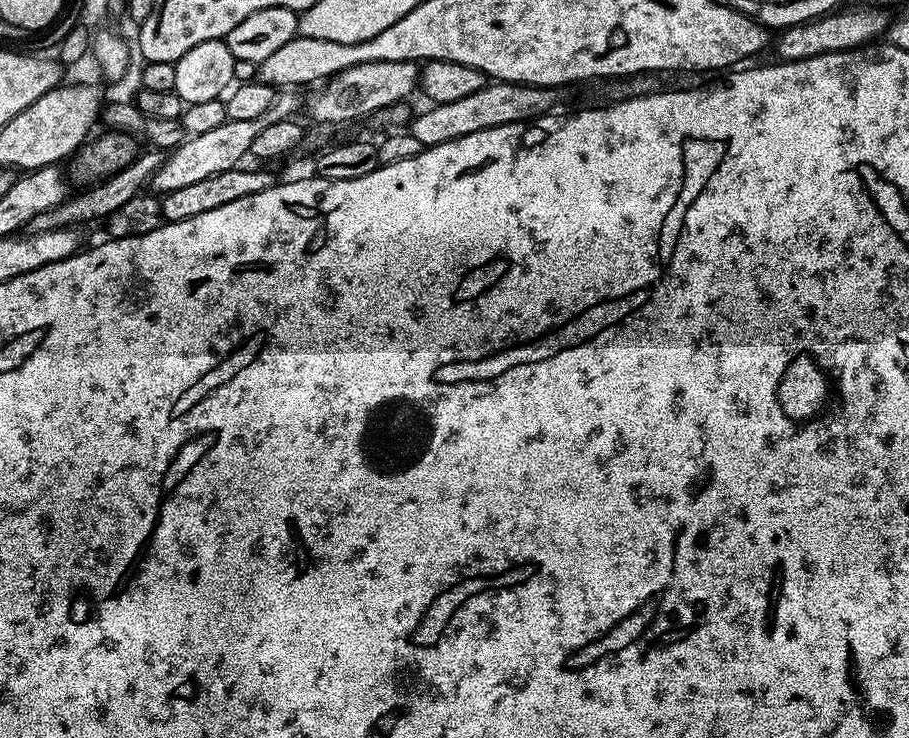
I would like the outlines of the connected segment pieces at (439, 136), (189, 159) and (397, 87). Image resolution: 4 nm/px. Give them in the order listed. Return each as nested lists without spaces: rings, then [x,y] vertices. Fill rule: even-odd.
[[[485,82],[482,90],[458,98],[458,102],[432,104],[425,112],[417,111],[410,121],[410,134],[418,138],[425,148],[433,148],[442,142],[454,142],[454,138],[466,138],[466,134],[478,134],[478,130],[490,130],[507,124],[519,124],[547,116],[564,96],[565,89],[539,88],[533,84],[505,84]]]
[[[284,90],[276,97],[276,101],[270,106],[270,110],[266,110],[266,114],[262,114],[262,118],[254,118],[250,122],[238,122],[237,120],[226,119],[220,126],[209,130],[204,134],[197,136],[189,135],[181,140],[180,144],[172,151],[165,155],[162,166],[154,174],[150,185],[151,191],[156,194],[173,192],[174,190],[182,190],[182,186],[190,186],[193,182],[202,182],[202,178],[214,178],[214,174],[222,174],[231,168],[241,167],[243,156],[247,157],[250,153],[250,142],[254,142],[254,138],[263,130],[265,126],[270,126],[270,122],[282,122],[283,120],[293,119],[297,115],[296,111],[301,111],[302,100],[299,100],[297,93],[292,90]]]
[[[407,60],[406,62],[362,62],[358,66],[350,66],[342,70],[336,76],[323,81],[315,89],[316,92],[309,100],[306,100],[306,112],[312,119],[311,123],[316,126],[333,126],[332,124],[348,124],[351,120],[367,121],[376,112],[382,111],[383,108],[403,103],[408,96],[417,89],[419,85],[419,65],[415,61]]]

